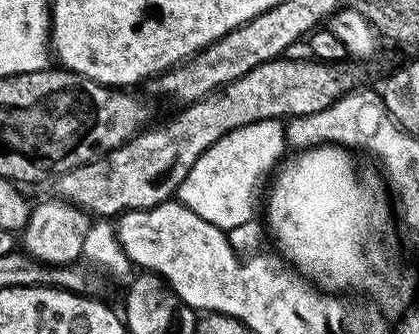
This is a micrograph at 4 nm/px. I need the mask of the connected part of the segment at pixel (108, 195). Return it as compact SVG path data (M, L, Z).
M290 57L256 64L252 72L244 72L235 82L229 82L198 102L189 103L183 109L186 111L171 122L155 130L147 128L109 154L61 175L57 179L57 197L91 216L121 216L127 210L159 206L177 195L179 184L197 158L229 130L269 118L289 120L315 114L355 89L358 74L354 70L342 71L337 65L317 60L297 62Z

